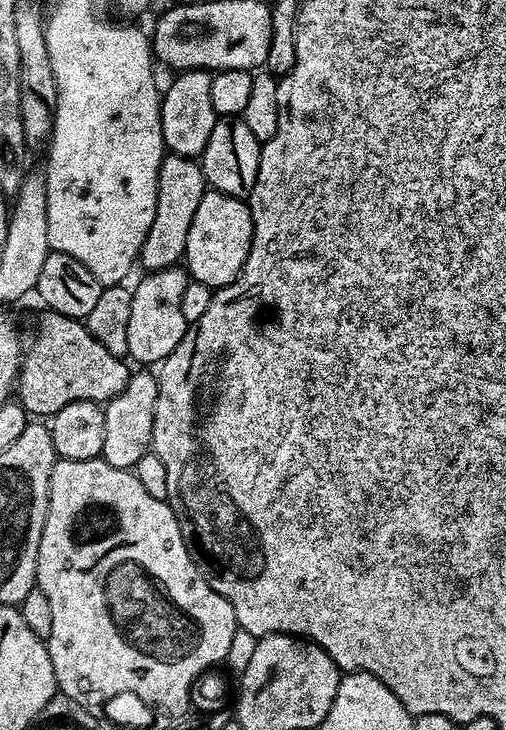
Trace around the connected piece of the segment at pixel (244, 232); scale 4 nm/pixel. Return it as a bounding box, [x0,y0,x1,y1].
[183,190,252,290]

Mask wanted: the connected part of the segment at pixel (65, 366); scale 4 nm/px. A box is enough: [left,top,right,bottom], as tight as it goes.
[14,320,130,418]

